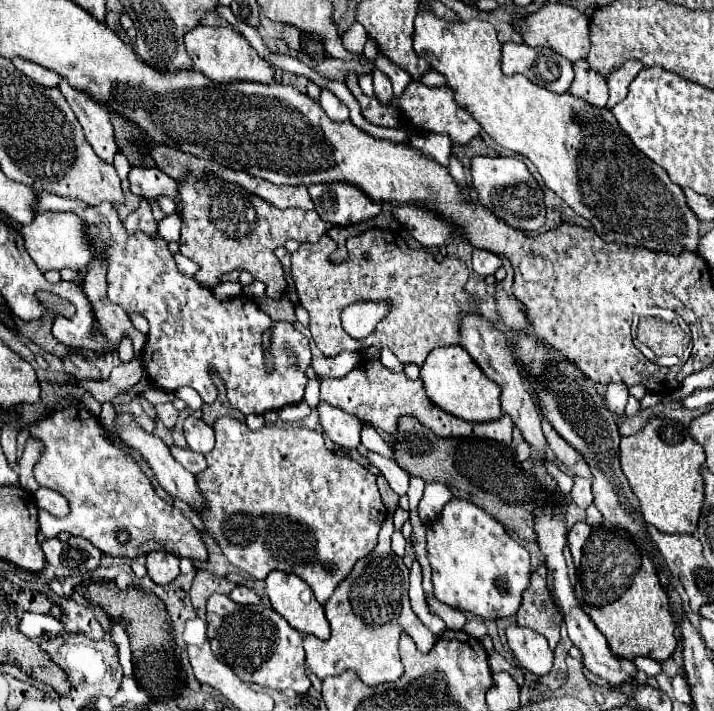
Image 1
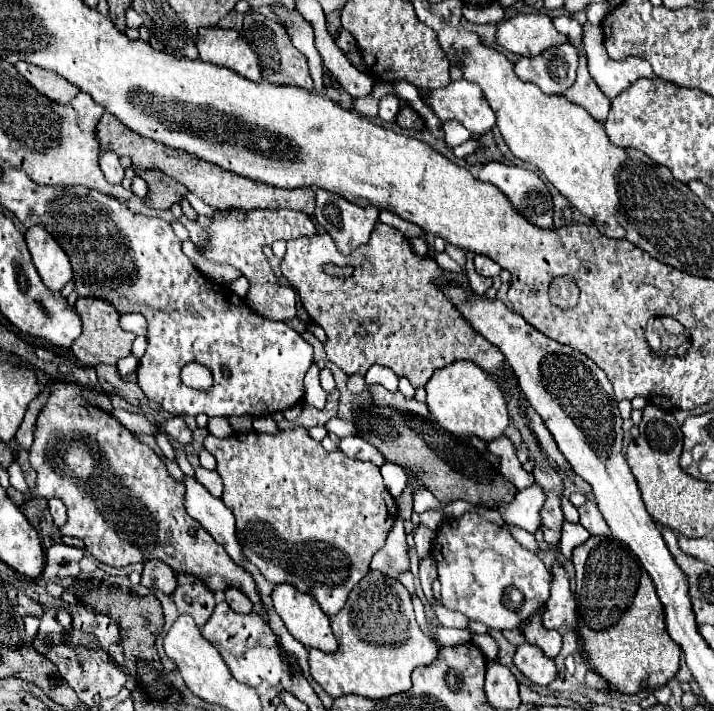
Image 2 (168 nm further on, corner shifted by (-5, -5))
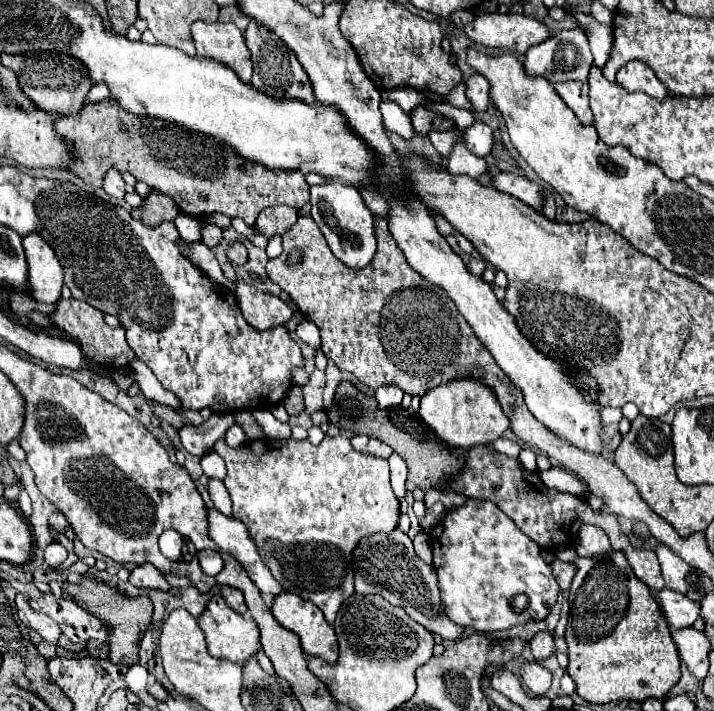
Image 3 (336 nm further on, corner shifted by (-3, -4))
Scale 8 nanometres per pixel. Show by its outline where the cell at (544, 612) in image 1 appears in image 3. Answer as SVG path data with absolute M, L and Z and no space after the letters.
M539 632L535 634L531 640L529 640L529 648L531 648L531 654L537 662L549 658L555 650L555 644L553 644L553 636L551 632Z

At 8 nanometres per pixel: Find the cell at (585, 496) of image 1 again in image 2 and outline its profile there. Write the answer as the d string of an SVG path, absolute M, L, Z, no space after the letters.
M587 501L585 505L579 507L579 515L581 515L581 525L591 533L591 535L607 535L609 527L605 525L605 519L601 517L597 505L593 501Z

